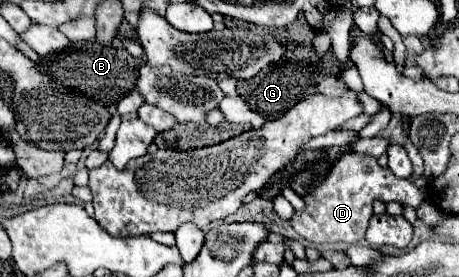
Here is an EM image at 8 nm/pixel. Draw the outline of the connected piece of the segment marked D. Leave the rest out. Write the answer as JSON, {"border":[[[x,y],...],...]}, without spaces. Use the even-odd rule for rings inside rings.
{"border":[[[347,153],[343,155],[327,175],[327,179],[315,187],[313,193],[305,197],[307,209],[301,213],[295,213],[291,219],[293,229],[313,243],[357,243],[365,237],[367,223],[373,215],[373,201],[399,201],[405,205],[411,205],[417,209],[425,197],[421,189],[417,189],[407,179],[395,177],[389,169],[379,167],[375,157],[361,155],[361,153]]]}

